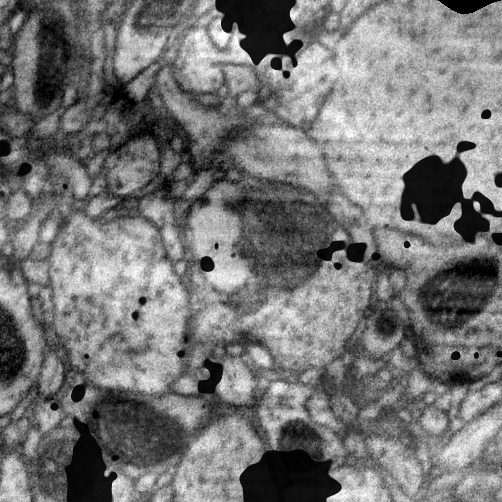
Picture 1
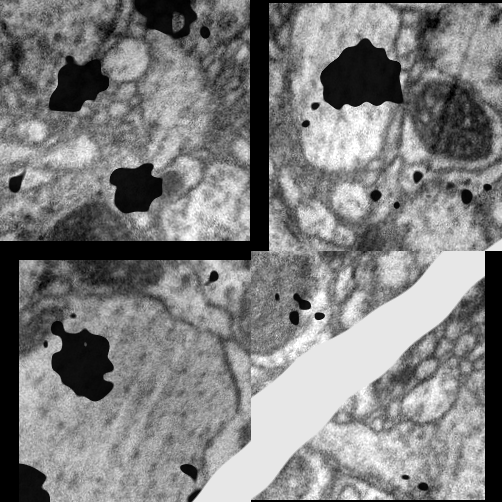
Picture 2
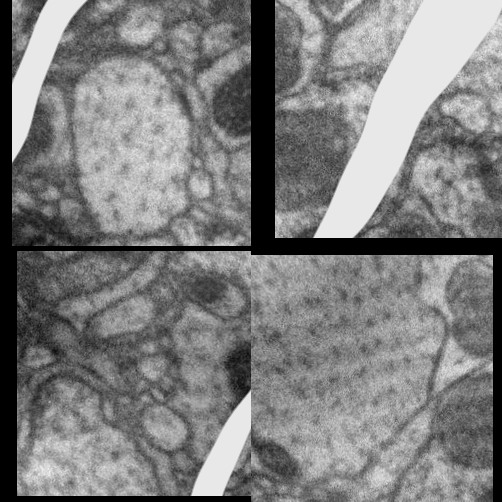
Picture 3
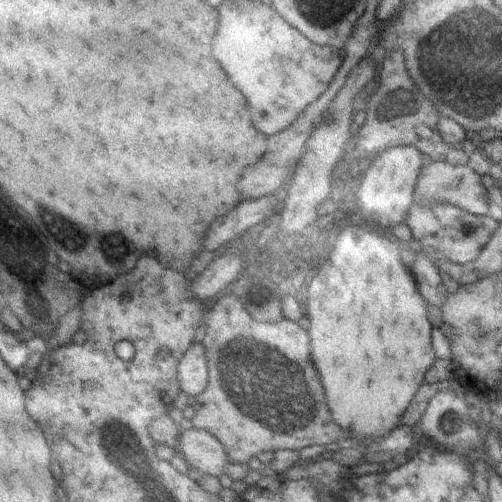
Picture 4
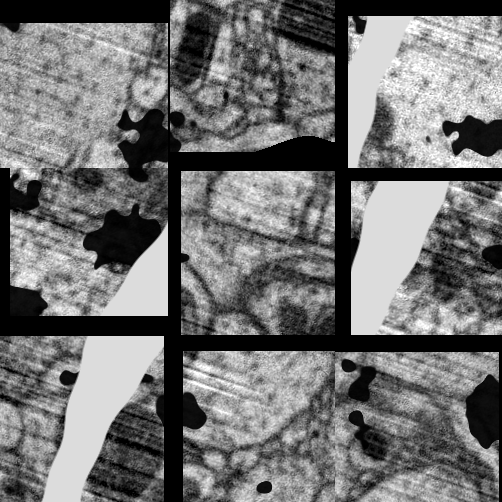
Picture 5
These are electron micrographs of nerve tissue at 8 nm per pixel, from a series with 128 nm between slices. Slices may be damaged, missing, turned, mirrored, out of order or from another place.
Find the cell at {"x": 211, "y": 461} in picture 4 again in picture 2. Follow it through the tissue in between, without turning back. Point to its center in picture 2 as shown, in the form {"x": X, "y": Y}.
{"x": 126, "y": 61}

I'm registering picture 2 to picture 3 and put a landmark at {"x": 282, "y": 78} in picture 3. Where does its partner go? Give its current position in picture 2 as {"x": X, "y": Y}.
{"x": 254, "y": 380}

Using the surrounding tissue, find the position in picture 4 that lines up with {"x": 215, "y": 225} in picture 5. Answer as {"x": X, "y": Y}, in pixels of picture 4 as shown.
{"x": 296, "y": 133}

